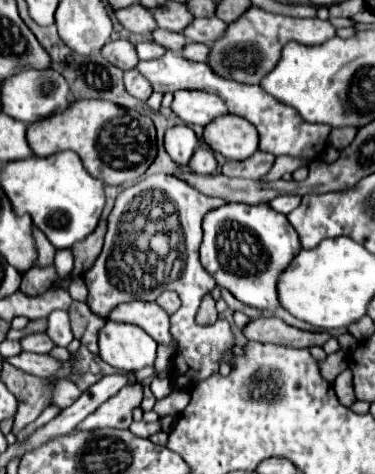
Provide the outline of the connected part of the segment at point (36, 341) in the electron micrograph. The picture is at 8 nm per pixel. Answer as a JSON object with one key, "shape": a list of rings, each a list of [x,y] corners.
{"shape":[[[36,332],[36,334],[28,334],[20,340],[20,346],[24,352],[36,352],[36,354],[48,354],[54,348],[54,342],[44,334],[44,332]]]}

